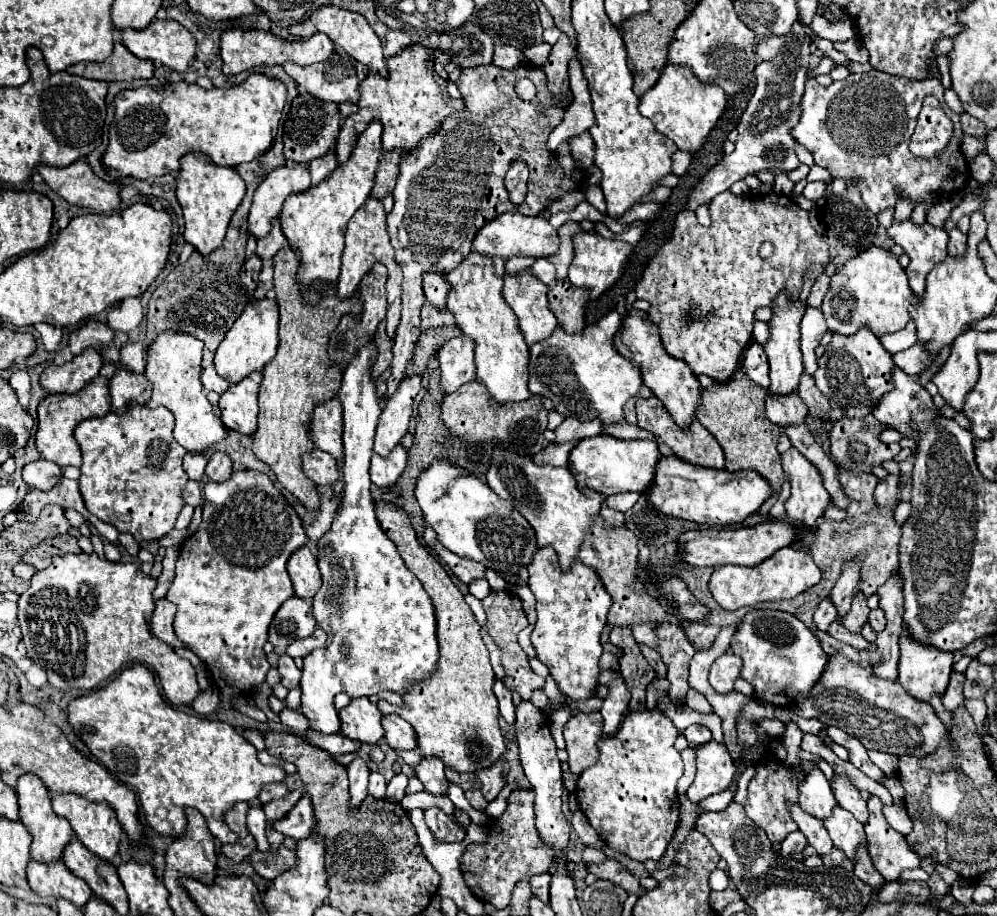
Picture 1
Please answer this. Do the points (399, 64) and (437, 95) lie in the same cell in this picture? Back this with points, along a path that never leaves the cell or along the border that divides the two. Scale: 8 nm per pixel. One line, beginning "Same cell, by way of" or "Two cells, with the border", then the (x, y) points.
Same cell, by way of (417, 79)

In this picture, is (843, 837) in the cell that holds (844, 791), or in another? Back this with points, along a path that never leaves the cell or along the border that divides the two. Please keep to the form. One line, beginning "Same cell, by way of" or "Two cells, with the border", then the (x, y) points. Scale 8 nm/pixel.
Two cells, with the border (838, 806), (843, 807), (844, 809), (846, 809), (846, 811), (852, 813), (852, 815), (860, 823), (864, 824)

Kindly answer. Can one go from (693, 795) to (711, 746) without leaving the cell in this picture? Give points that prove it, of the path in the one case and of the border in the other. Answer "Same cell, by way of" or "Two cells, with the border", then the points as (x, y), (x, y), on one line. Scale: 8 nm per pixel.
Same cell, by way of (706, 771)

